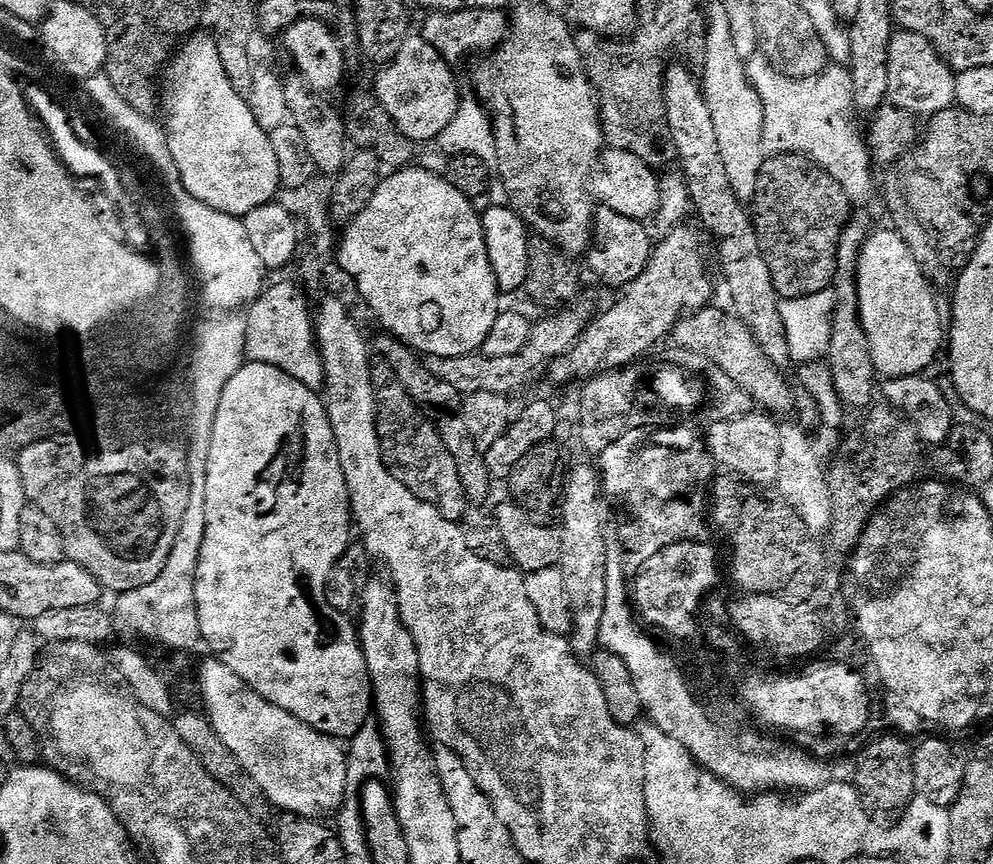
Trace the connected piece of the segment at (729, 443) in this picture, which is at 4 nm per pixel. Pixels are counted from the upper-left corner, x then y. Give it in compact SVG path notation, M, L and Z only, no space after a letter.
M749 414L713 424L707 429L708 451L715 463L731 475L747 480L749 484L775 485L782 454L780 424L768 414Z

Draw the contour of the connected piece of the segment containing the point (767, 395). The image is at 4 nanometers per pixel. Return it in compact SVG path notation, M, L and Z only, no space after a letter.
M709 306L701 308L680 319L670 336L675 347L692 350L716 363L721 370L726 370L738 382L739 386L750 396L753 403L765 413L792 412L794 408L794 392L788 389L781 369L758 346L751 330L731 311L723 312L720 308Z

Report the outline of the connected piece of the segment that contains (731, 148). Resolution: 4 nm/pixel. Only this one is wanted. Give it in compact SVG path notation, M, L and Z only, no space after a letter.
M716 2L706 12L702 87L710 106L710 118L714 118L714 135L718 138L718 150L722 153L722 162L726 166L726 178L730 178L730 186L734 186L734 194L741 202L752 202L756 198L758 178L766 159L764 111L762 98L758 98L748 81L748 70L745 61L740 61L739 50L741 51L738 42L732 36L728 12L723 3Z

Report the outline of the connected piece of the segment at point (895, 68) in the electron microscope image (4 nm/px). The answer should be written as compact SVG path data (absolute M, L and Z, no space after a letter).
M897 31L888 43L887 103L917 118L931 118L936 112L953 107L955 98L956 76L934 51L932 43L913 32Z

